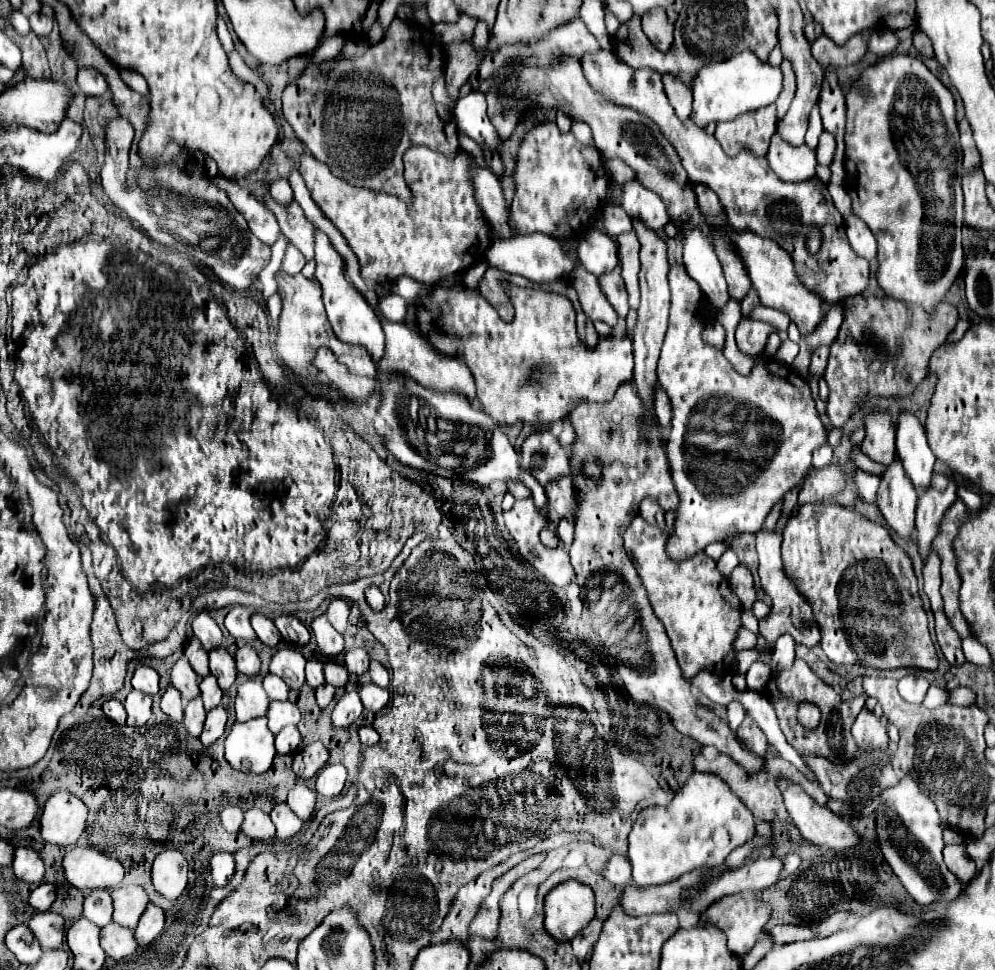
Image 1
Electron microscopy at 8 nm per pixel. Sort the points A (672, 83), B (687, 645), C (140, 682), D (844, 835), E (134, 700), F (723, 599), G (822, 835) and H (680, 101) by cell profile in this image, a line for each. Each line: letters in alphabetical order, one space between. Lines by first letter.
A H
B F
C
D G
E

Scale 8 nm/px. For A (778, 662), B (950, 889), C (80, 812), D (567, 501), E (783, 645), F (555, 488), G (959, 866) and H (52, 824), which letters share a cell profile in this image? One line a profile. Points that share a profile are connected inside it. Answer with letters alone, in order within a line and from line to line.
A E
B
C H
D F
G

